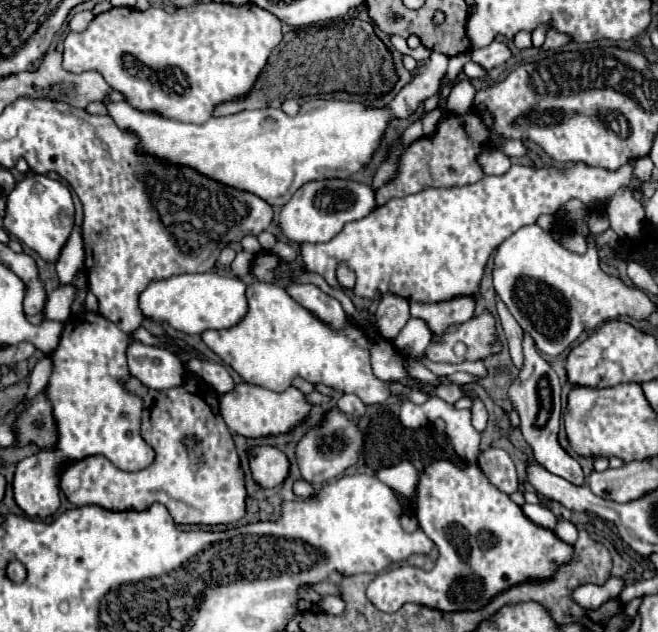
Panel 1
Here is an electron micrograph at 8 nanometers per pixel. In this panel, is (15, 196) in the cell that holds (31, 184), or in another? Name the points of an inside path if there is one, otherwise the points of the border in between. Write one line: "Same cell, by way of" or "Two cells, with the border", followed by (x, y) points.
Same cell, by way of (24, 191)

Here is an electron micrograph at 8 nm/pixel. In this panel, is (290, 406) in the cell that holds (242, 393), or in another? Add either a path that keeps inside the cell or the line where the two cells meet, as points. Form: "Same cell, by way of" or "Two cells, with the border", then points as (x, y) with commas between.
Same cell, by way of (267, 411)

